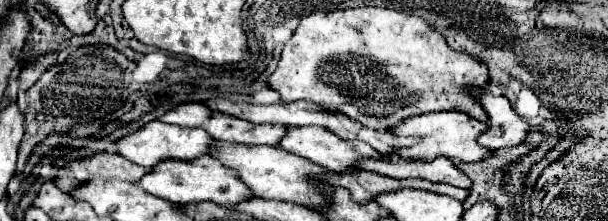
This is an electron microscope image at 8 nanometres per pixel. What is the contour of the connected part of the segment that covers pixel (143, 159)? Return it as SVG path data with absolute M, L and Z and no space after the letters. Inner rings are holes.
M151 121L151 123L143 125L141 129L135 129L133 133L115 141L115 149L125 159L129 159L137 165L143 165L143 167L151 167L157 161L165 161L165 159L193 161L199 155L207 153L209 143L211 143L211 137L203 129L183 129L179 125L167 125L167 123L161 123L161 121Z

